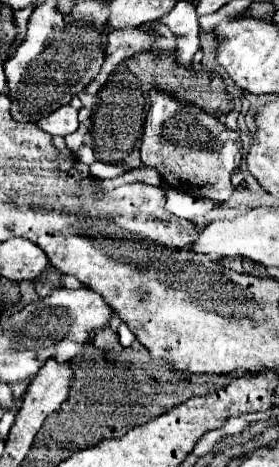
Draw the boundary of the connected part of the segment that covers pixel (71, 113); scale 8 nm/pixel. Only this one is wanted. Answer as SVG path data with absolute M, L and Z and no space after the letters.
M64 105L58 111L54 111L52 115L44 117L38 121L38 127L48 133L48 135L60 135L66 137L70 133L74 133L78 129L78 111L72 105Z

